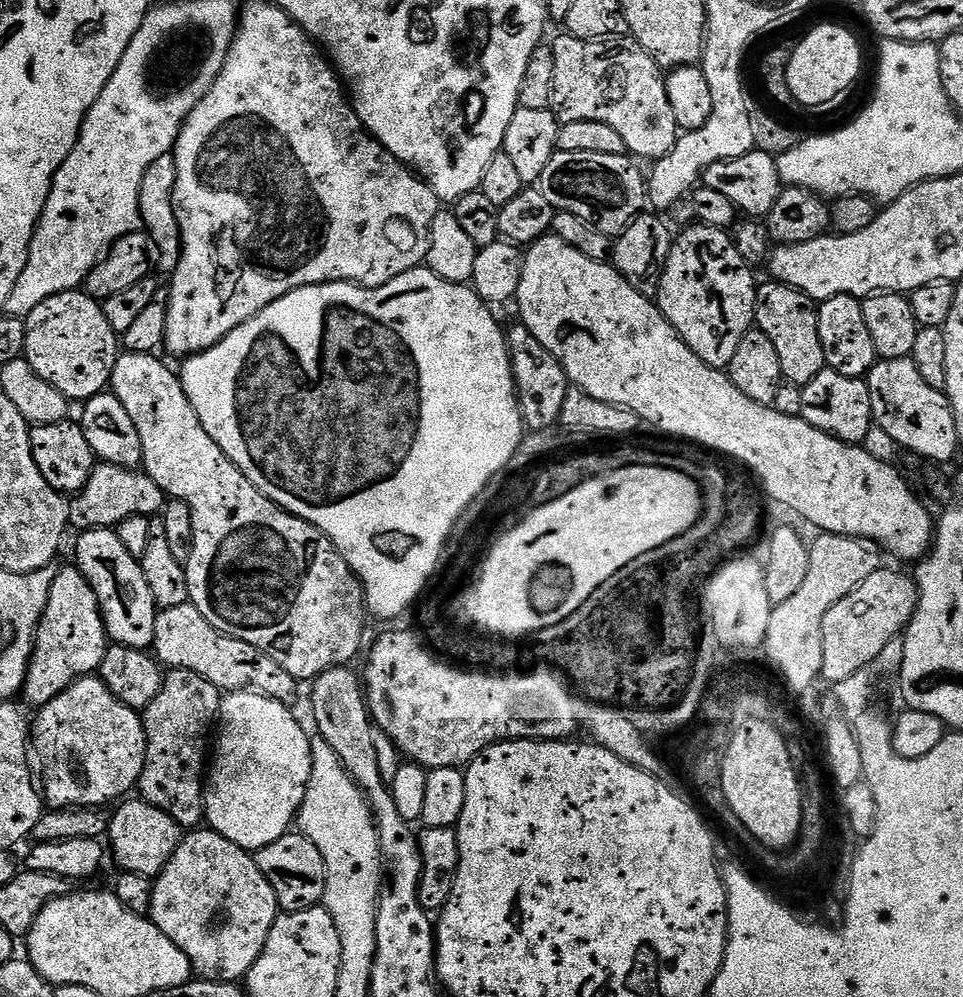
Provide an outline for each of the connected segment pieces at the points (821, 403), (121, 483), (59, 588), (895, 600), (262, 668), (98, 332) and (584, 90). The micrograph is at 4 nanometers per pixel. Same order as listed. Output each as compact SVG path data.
M826 366L809 384L803 385L800 392L801 412L799 417L810 426L847 444L863 445L864 439L874 432L867 379L850 378L846 374L838 374L834 369Z
M100 462L90 474L90 482L86 482L86 486L82 486L82 490L67 501L68 522L76 530L116 528L135 516L155 517L165 503L164 491L147 472Z
M61 567L50 586L46 610L36 627L32 657L28 663L22 689L23 703L29 709L32 707L32 710L45 708L75 680L99 673L102 658L106 658L109 647L108 631L90 582L86 582L79 568Z
M888 566L880 567L870 574L846 598L842 598L826 614L822 622L822 670L821 677L829 685L842 682L859 671L875 665L886 644L907 629L916 613L920 591L911 575L891 572Z
M191 602L157 611L151 651L165 669L190 670L225 693L261 692L264 696L288 702L298 688L298 681L289 672L282 670L274 658L250 642L242 642L210 626L210 622L202 618L200 611Z
M83 290L54 294L46 298L46 302L34 306L32 313L24 320L24 329L26 342L23 359L28 361L38 378L50 382L50 386L54 386L54 390L61 392L68 401L88 400L111 385L116 357L121 355L122 348L118 343L118 333L110 326L110 322L106 322L101 301Z
M561 34L556 41L551 41L550 47L554 54L554 90L550 108L556 113L556 119L561 124L587 120L606 122L606 126L618 130L622 142L626 142L628 152L641 161L644 159L655 162L677 147L678 125L674 118L674 110L670 106L665 73L638 41L631 38L579 40Z

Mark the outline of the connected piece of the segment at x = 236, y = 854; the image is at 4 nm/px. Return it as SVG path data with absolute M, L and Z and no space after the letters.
M207 826L181 839L152 886L150 919L186 954L201 980L243 981L258 962L277 915L276 892L258 870L255 855Z

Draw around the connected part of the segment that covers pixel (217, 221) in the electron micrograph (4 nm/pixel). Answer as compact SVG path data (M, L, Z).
M279 3L272 4L252 4L248 9L241 11L238 16L238 27L235 29L232 37L232 45L228 48L228 57L220 64L220 73L215 82L210 86L210 90L205 96L200 97L198 106L194 106L194 110L186 118L186 122L180 131L180 137L176 140L174 149L174 157L176 156L176 164L174 163L174 183L170 193L170 204L176 207L176 216L174 215L175 227L180 229L180 260L176 263L172 276L172 289L166 293L168 301L168 313L166 314L166 334L164 335L163 347L168 348L168 352L172 356L180 356L179 358L187 358L189 356L197 356L199 352L204 352L208 348L213 348L218 342L222 342L222 338L226 338L226 334L230 334L238 326L242 326L250 318L254 318L266 306L270 306L278 298L282 298L286 294L290 294L296 288L305 288L311 284L358 284L362 288L377 288L386 282L390 282L394 278L398 278L402 274L406 274L411 268L421 267L425 263L428 255L428 231L434 222L434 218L442 210L442 201L434 194L434 190L427 182L425 182L413 169L403 164L398 158L394 158L394 154L390 154L384 147L376 141L371 134L362 126L362 122L358 118L356 111L352 109L351 99L346 95L345 85L342 83L335 67L330 63L327 55L318 47L315 39L309 36L288 13L283 12Z

